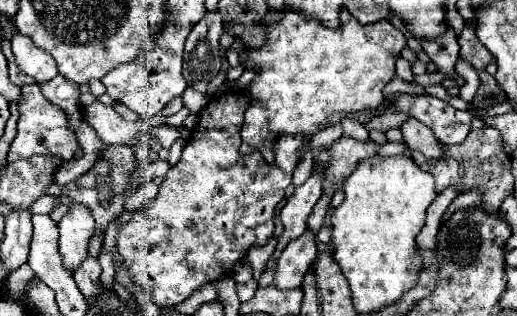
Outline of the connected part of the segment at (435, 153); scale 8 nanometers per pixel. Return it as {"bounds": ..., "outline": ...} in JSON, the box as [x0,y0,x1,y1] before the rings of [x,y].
{"bounds":[400,118,442,160],"outline":[[[410,118],[400,126],[400,130],[402,130],[404,142],[408,144],[410,150],[418,150],[432,160],[438,160],[442,156],[440,144],[438,144],[434,132],[426,124],[418,122],[416,118]]]}

